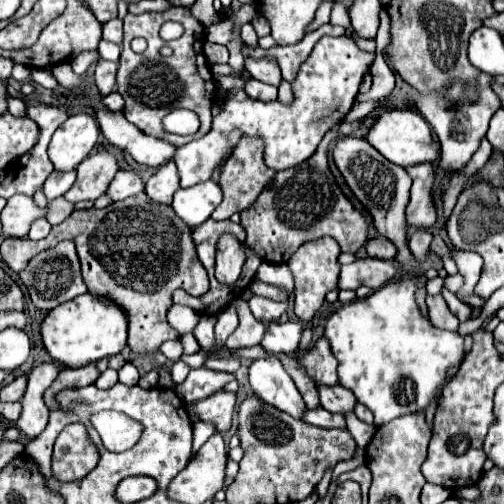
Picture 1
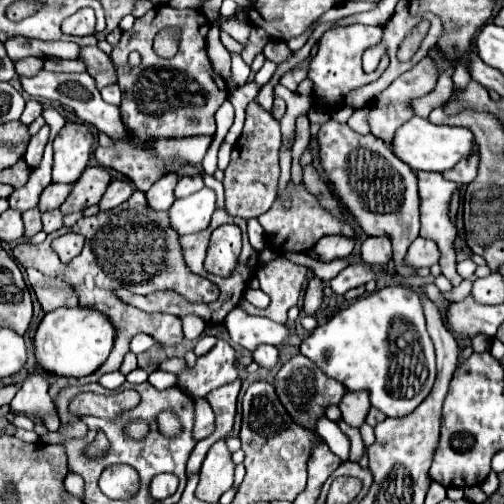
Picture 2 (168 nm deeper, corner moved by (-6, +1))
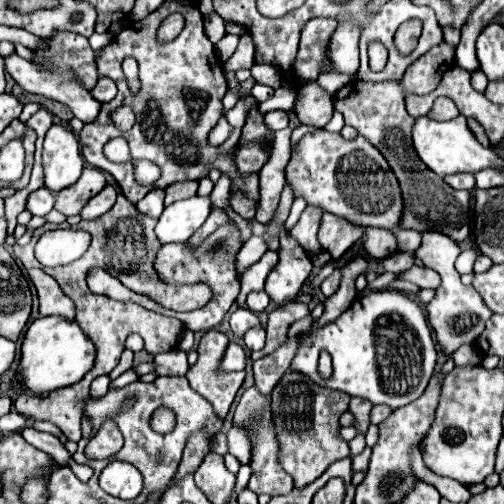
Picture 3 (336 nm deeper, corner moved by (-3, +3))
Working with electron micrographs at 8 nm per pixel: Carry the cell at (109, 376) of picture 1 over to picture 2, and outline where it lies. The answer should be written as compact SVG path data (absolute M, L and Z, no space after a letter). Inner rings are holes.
M116 370L116 372L112 372L112 374L104 374L104 376L100 378L100 384L102 384L104 388L108 388L108 390L116 390L116 388L120 388L120 386L124 384L124 380L126 380L126 376L124 376L120 370Z

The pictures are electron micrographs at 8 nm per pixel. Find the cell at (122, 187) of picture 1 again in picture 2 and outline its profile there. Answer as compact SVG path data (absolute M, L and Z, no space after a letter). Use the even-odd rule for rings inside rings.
M112 180L108 190L104 192L102 200L100 200L100 210L112 210L118 204L126 202L126 198L130 198L134 194L134 186L128 180Z

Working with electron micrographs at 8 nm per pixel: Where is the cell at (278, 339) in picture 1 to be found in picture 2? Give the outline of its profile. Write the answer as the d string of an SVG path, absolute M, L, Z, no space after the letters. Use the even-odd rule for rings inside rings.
M234 308L226 316L224 326L228 328L232 342L240 344L246 350L256 350L256 346L260 344L280 346L286 344L290 336L286 324L278 324L260 316L250 316L242 308Z

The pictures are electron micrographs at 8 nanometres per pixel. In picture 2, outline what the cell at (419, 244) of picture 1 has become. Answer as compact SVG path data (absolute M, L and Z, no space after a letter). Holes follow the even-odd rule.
M418 236L410 248L408 248L408 254L406 254L406 262L410 266L416 266L416 268L424 268L424 266L434 266L438 264L438 258L440 258L440 250L436 246L436 242L432 240L426 240L422 236Z

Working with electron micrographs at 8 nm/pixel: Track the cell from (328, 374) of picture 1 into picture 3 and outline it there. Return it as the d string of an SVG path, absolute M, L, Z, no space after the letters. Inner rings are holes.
M285 372L271 394L271 412L279 440L279 464L293 476L295 488L317 480L333 462L349 456L347 442L339 436L339 416L349 408L351 396L327 390L297 372Z

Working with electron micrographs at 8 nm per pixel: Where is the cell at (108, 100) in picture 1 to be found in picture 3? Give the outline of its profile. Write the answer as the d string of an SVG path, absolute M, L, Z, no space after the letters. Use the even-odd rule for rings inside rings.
M99 78L97 86L91 90L91 96L99 102L109 102L111 98L115 98L115 92L117 92L117 86L111 78Z

